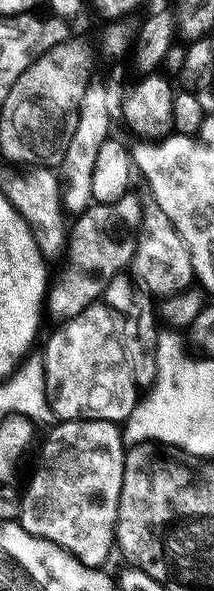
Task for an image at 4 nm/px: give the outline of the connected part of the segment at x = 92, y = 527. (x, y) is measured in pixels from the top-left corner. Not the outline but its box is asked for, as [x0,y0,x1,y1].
[17,419,127,568]

